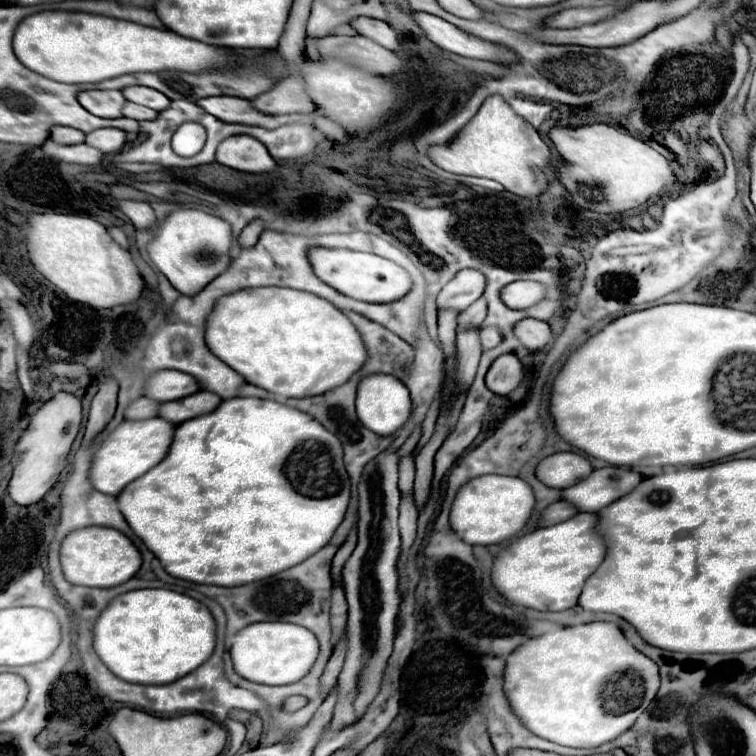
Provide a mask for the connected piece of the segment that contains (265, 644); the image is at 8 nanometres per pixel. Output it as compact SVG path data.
M255 623L247 625L233 637L233 645L229 649L231 661L235 671L253 681L253 683L265 683L265 685L287 685L295 683L301 677L305 677L315 663L319 653L317 637L295 623Z

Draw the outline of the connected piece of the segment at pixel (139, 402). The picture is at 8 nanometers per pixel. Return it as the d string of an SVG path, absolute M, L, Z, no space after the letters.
M139 397L135 401L131 401L125 409L125 419L149 419L157 415L157 401L147 399L147 397Z

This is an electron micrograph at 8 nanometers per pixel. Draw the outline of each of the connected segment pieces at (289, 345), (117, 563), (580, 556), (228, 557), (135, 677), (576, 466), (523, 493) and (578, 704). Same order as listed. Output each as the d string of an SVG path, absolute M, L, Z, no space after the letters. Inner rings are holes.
M249 287L223 295L207 317L205 343L217 359L229 363L247 383L283 397L311 397L339 387L367 359L359 331L355 331L353 323L337 307L331 307L329 301L313 293L285 287Z
M83 527L69 533L59 551L65 579L85 587L115 587L129 581L141 567L141 555L127 535L113 527Z
M577 513L563 523L537 529L511 541L493 559L493 587L507 601L535 611L565 611L575 607L585 579L605 557L605 545L597 537L595 523L595 513Z
M231 397L219 403L219 407L215 407L211 415L199 415L199 419L187 419L187 423L179 423L175 427L175 439L171 441L171 447L165 459L159 465L155 465L151 471L147 471L145 475L135 479L133 483L129 483L119 493L117 503L119 503L119 511L123 513L123 517L127 519L135 535L139 535L139 539L149 547L149 551L157 555L157 559L161 561L161 565L165 567L169 575L185 579L185 581L193 581L193 583L235 587L235 585L259 581L267 575L295 567L297 563L311 557L311 553L317 553L321 547L325 547L325 543L331 541L335 529L339 527L347 511L349 477L343 467L343 447L339 439L331 431L327 431L319 421L315 421L311 415L299 409L291 409L271 399Z
M137 589L117 595L95 621L93 647L99 659L119 679L141 683L141 685L165 685L173 683L189 671L205 663L215 649L215 621L209 609L189 595L175 593L169 589Z
M555 453L539 461L537 479L553 489L567 489L591 475L591 463L579 453Z
M481 475L479 479L471 479L467 481L455 495L453 505L451 505L451 515L449 515L449 523L451 527L457 531L457 535L471 545L493 545L493 543L501 543L513 535L517 535L525 523L531 517L535 505L535 497L533 497L533 489L519 477L507 477L507 475Z
M609 621L563 627L519 645L507 657L503 671L503 691L511 711L537 737L567 747L597 747L617 739L649 707L659 689L657 665L639 653Z

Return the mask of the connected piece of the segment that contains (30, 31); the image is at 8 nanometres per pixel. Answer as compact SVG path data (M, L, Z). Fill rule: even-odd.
M41 11L41 13L33 13L25 17L15 31L13 49L15 49L17 59L25 67L53 81L61 81L61 83L99 83L105 79L113 79L113 77L127 75L127 73L139 73L139 71L177 69L177 71L187 71L187 73L201 73L201 71L211 71L213 67L223 69L225 63L227 67L231 67L229 55L219 47L199 43L187 37L179 37L173 31L143 27L131 21L119 21L113 17L103 17L103 15L83 13L83 11Z

